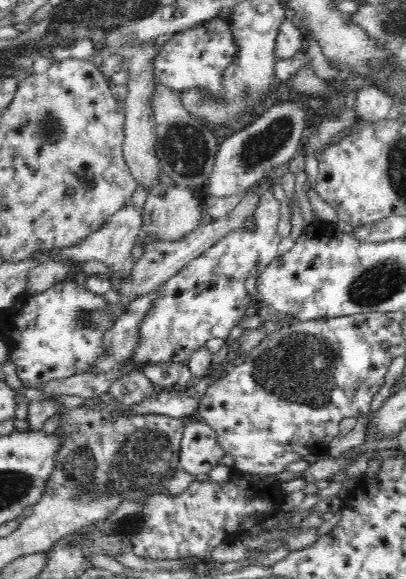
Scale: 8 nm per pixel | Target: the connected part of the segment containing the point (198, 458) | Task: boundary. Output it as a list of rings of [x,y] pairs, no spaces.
[[[192,419],[181,440],[181,468],[195,478],[196,475],[207,474],[214,467],[218,467],[220,459],[226,454],[212,427],[198,419]]]

